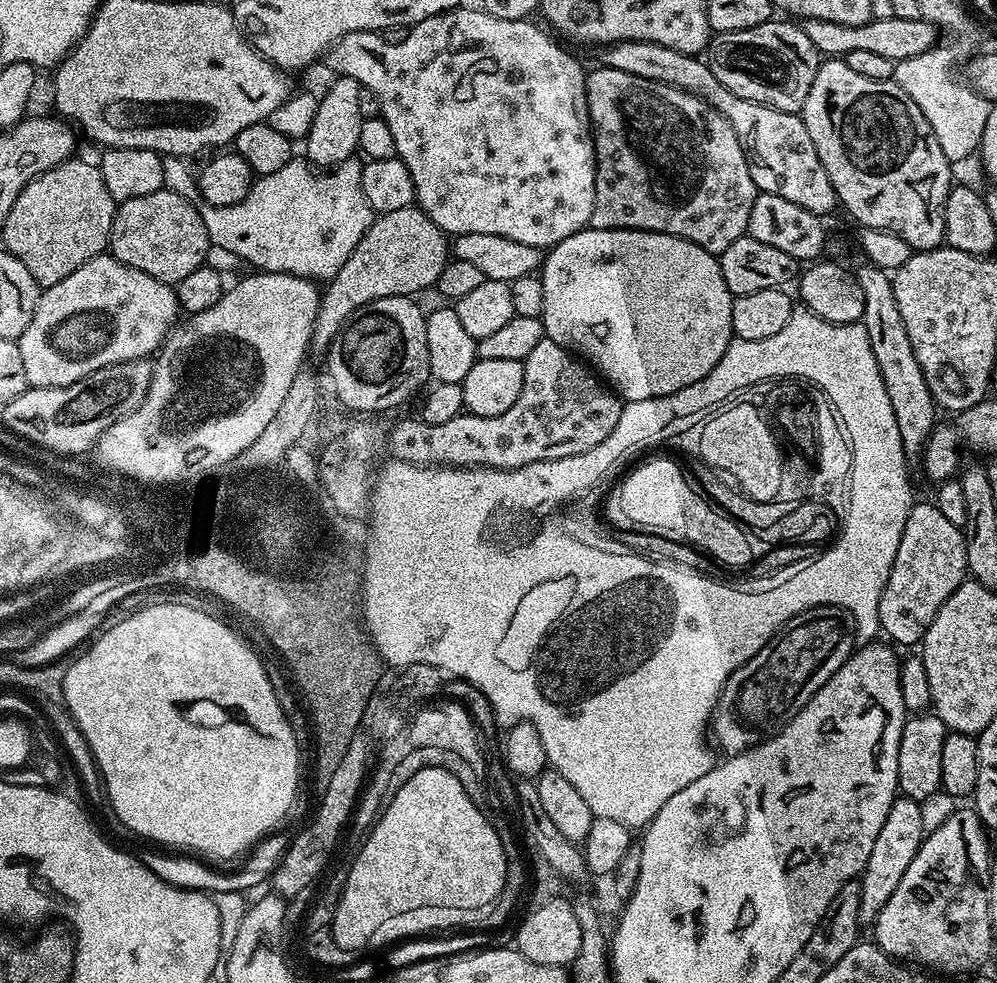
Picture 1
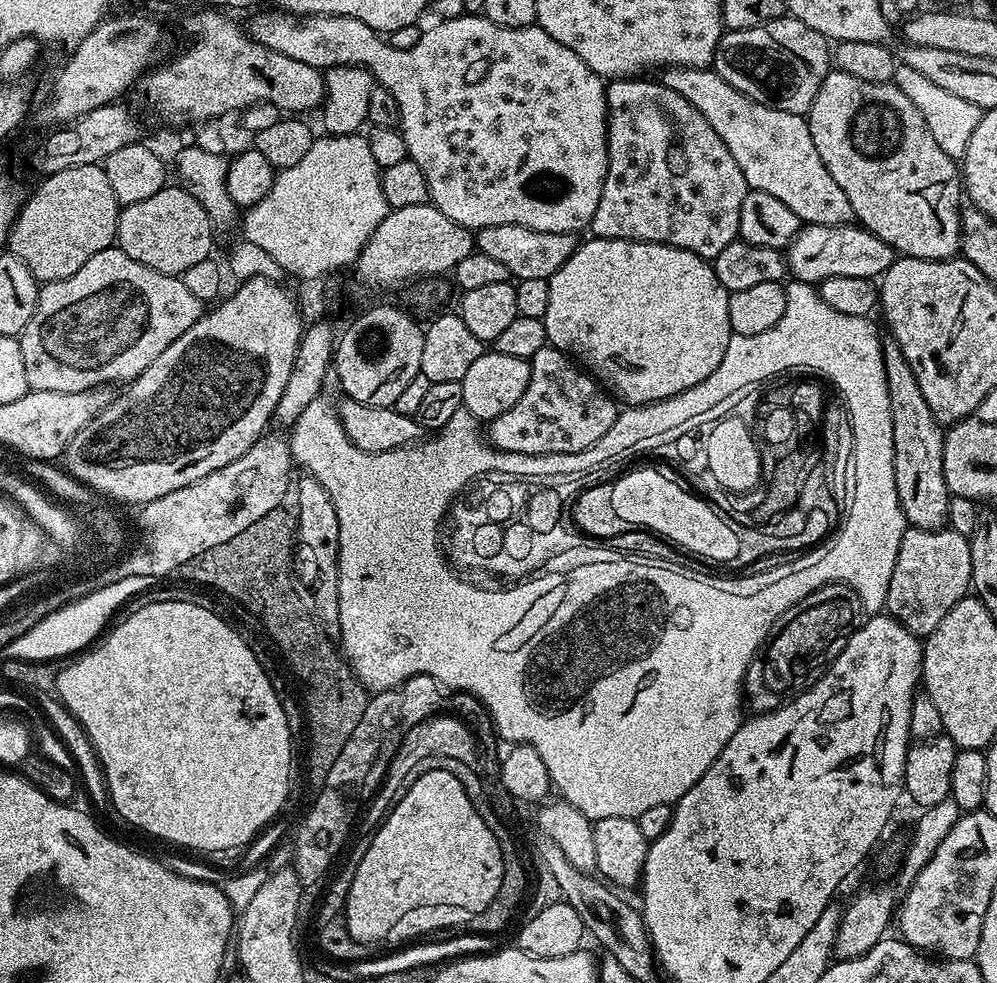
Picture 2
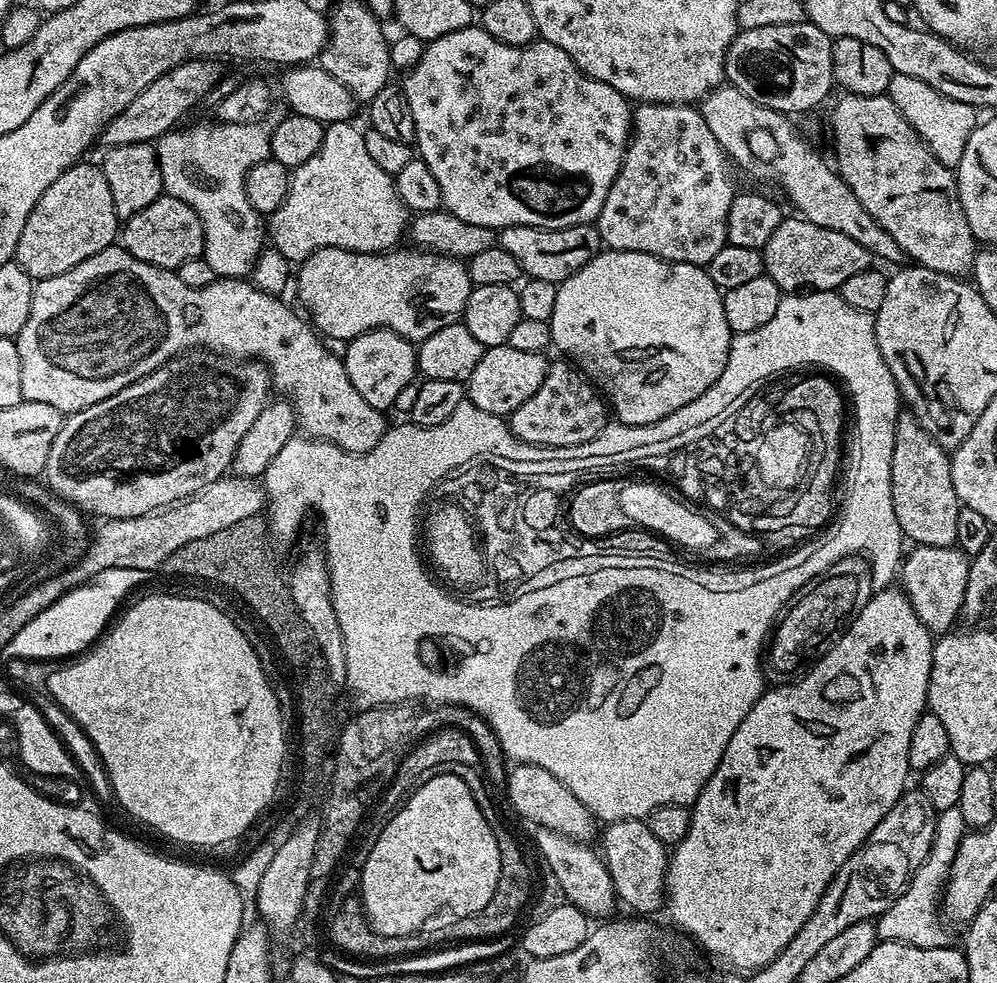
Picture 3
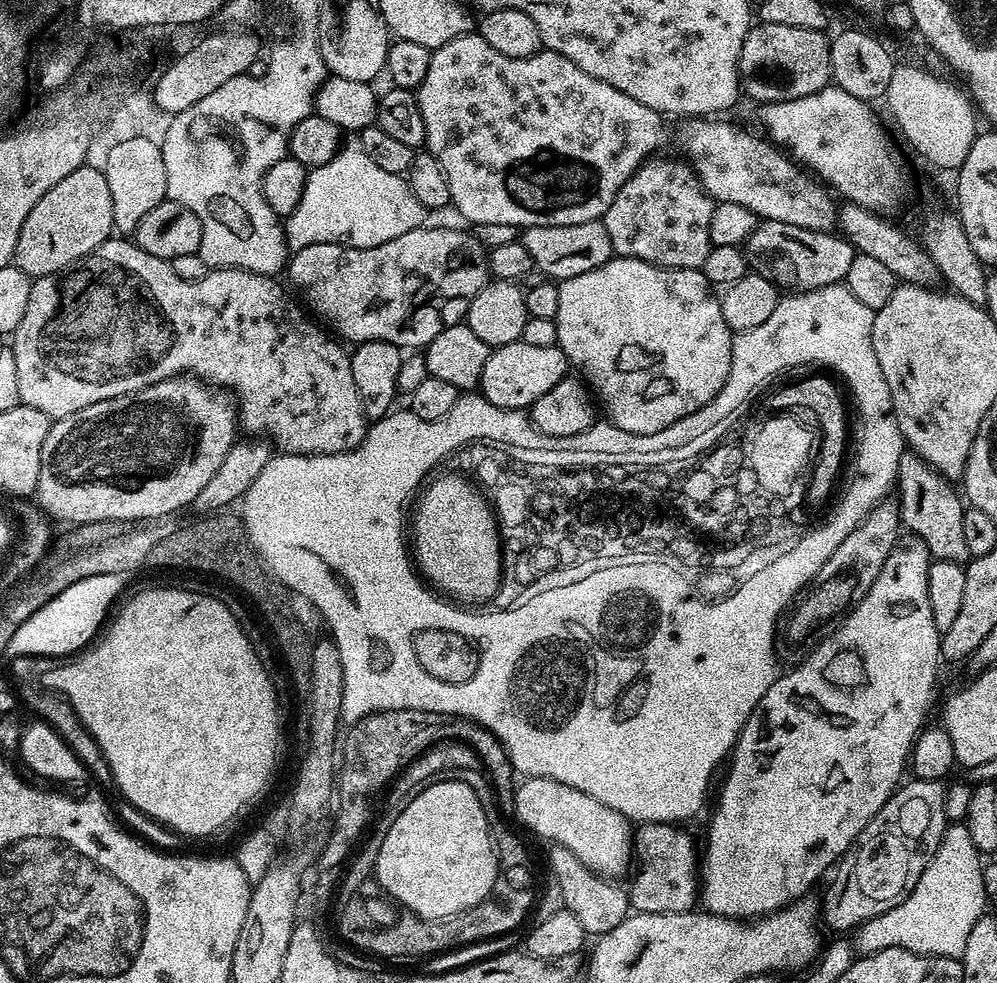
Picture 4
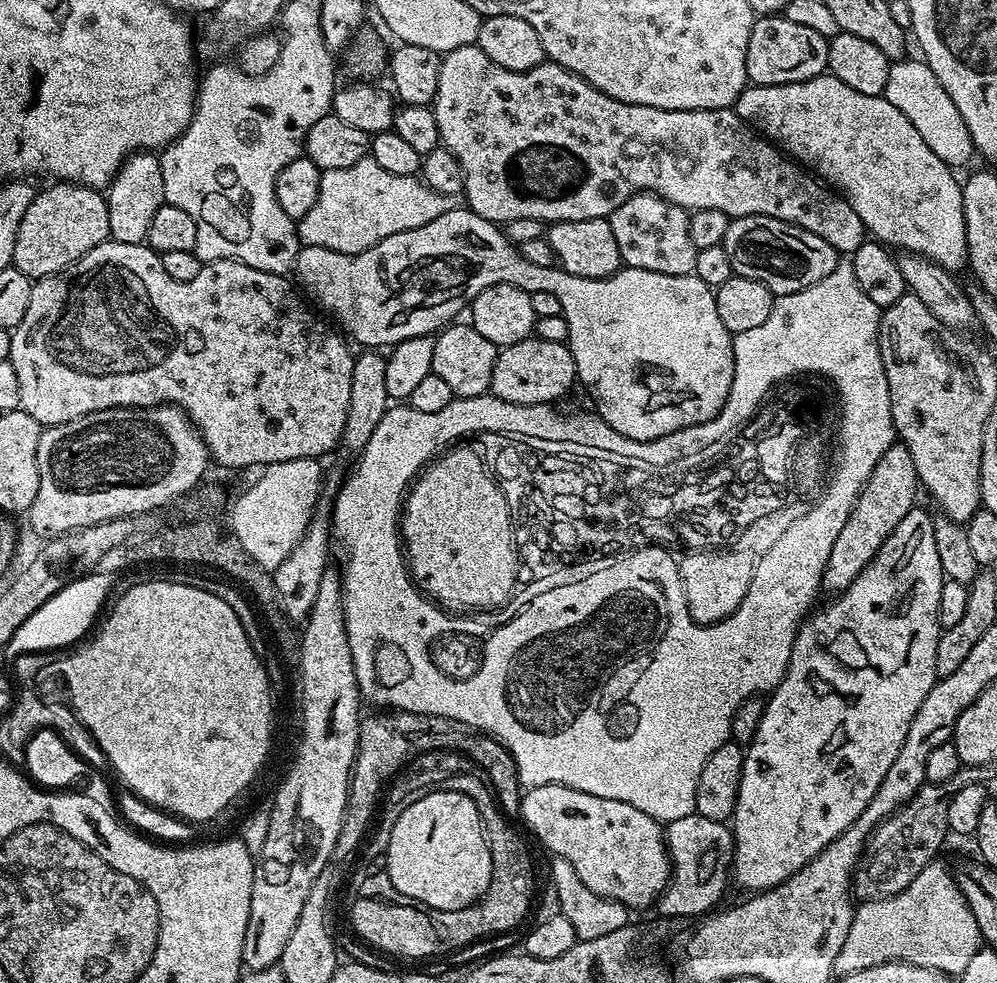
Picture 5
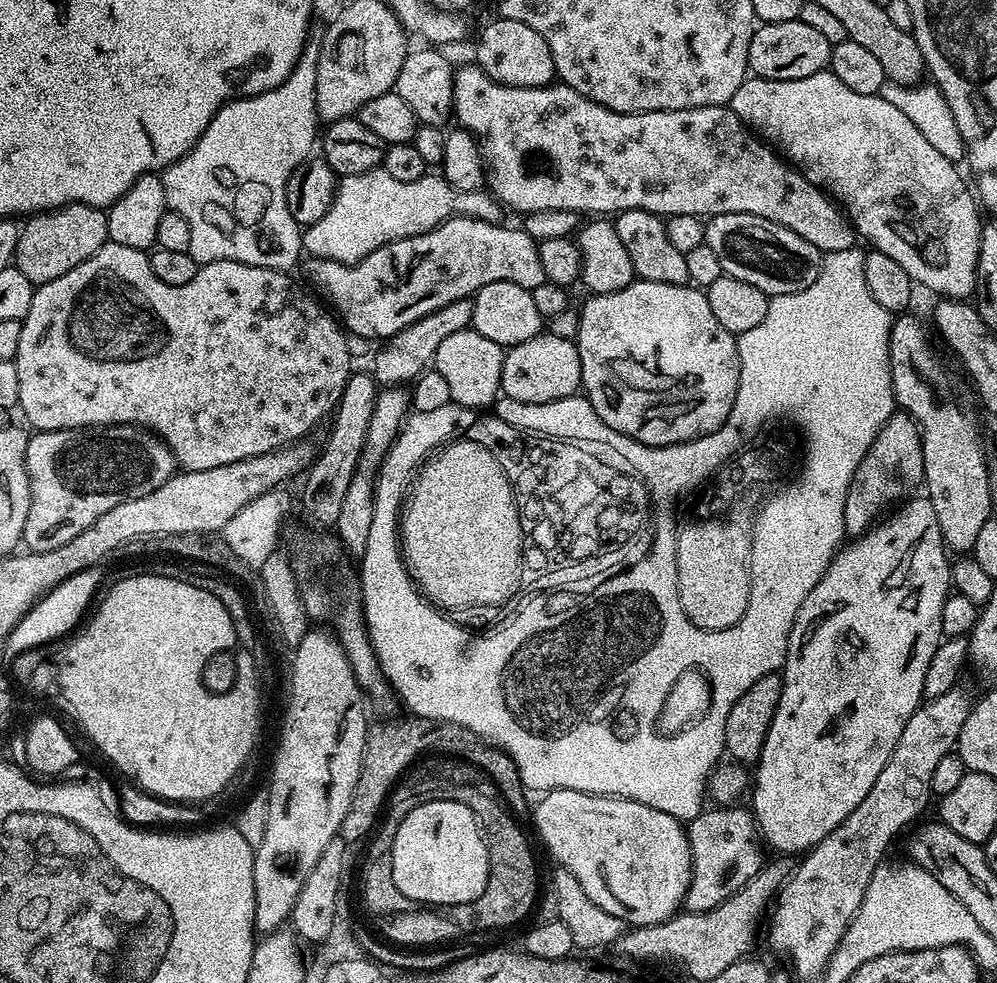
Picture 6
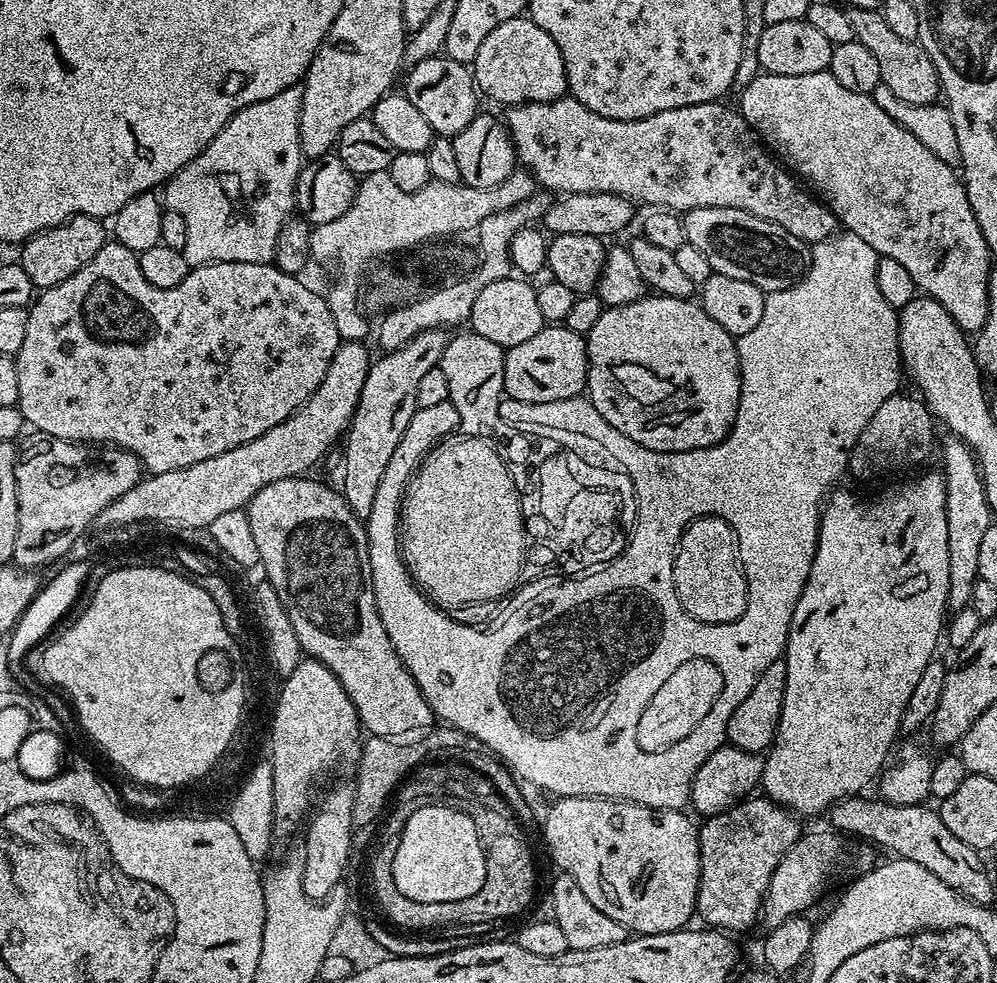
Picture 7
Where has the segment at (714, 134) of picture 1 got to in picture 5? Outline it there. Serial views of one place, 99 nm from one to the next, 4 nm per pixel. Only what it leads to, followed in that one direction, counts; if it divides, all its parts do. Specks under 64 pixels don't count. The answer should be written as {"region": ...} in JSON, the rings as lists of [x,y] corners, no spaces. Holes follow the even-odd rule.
{"region":[[[640,192],[622,202],[622,206],[618,206],[618,210],[606,218],[618,242],[618,254],[622,254],[627,267],[675,276],[691,276],[695,273],[698,249],[690,238],[689,213],[677,204],[671,204],[653,192]]]}

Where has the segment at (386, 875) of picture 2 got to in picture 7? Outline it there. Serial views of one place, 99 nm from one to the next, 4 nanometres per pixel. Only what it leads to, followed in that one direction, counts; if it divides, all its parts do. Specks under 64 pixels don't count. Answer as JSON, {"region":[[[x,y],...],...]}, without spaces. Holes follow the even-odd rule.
{"region":[[[444,804],[414,811],[397,844],[393,874],[394,886],[414,902],[458,902],[478,894],[486,878],[486,856],[472,817]]]}

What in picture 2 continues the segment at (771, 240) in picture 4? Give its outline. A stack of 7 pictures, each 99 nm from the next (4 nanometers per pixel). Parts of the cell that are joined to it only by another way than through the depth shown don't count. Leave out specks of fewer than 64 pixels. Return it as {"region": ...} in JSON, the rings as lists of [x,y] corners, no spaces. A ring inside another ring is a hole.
{"region":[[[856,222],[838,226],[804,224],[786,249],[789,273],[813,286],[819,286],[830,278],[880,278],[897,258],[897,252],[889,244]]]}

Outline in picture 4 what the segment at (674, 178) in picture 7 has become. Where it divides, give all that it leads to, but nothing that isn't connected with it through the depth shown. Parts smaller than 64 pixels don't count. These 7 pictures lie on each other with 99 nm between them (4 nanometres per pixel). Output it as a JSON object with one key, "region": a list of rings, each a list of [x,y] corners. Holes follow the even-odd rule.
{"region":[[[479,34],[459,36],[435,49],[430,58],[430,70],[426,70],[426,78],[422,78],[415,94],[418,110],[422,110],[422,123],[426,126],[426,151],[438,158],[446,174],[452,195],[451,207],[457,208],[472,226],[505,224],[523,230],[534,226],[574,226],[574,222],[599,220],[606,214],[610,202],[614,202],[618,190],[622,190],[622,186],[664,140],[665,117],[661,113],[650,110],[650,106],[642,106],[642,102],[630,98],[630,94],[622,94],[622,90],[614,90],[614,86],[598,78],[590,78],[590,74],[578,70],[570,58],[547,50],[526,58],[506,58],[506,54],[498,54],[498,50],[494,50],[494,46],[490,46],[490,42],[483,40]],[[692,118],[685,124],[688,125],[684,128],[683,155],[690,161],[696,175],[700,177],[700,184],[713,201],[735,202],[737,206],[754,210],[760,220],[786,222],[790,226],[802,226],[802,230],[832,232],[837,227],[838,204],[833,195],[819,179],[801,170],[796,161],[785,155],[777,145],[767,139],[759,140],[758,137],[727,124],[724,118]]]}

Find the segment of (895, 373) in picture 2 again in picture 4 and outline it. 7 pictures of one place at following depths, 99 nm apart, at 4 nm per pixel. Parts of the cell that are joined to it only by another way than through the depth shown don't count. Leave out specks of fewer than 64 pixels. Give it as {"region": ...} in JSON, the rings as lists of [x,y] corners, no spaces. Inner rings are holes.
{"region":[[[908,450],[898,462],[895,487],[898,492],[900,488],[898,503],[903,527],[907,531],[909,528],[913,537],[923,540],[929,557],[932,560],[967,565],[970,557],[962,530],[966,504],[961,493],[952,489],[955,488],[953,481],[946,479],[936,468],[932,468],[915,452]]]}

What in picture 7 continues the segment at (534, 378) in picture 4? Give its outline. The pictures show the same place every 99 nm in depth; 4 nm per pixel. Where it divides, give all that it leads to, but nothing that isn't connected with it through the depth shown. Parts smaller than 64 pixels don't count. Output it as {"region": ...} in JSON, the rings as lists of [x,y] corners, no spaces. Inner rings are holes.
{"region":[[[546,326],[534,338],[504,353],[504,395],[518,402],[558,402],[585,391],[588,382],[588,346],[585,337],[563,326]]]}

